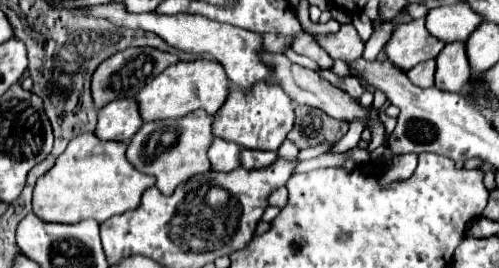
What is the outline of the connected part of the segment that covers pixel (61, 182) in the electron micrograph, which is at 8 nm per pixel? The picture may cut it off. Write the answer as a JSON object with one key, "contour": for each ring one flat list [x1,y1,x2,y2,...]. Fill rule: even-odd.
{"contour":[[94,133,72,139,66,151,56,159,52,171,42,175,34,187,32,207,42,221,52,223,78,223,96,219,98,223,112,215,126,213,140,207,142,193,156,183,156,179,136,171,126,161,126,143,100,141]]}

